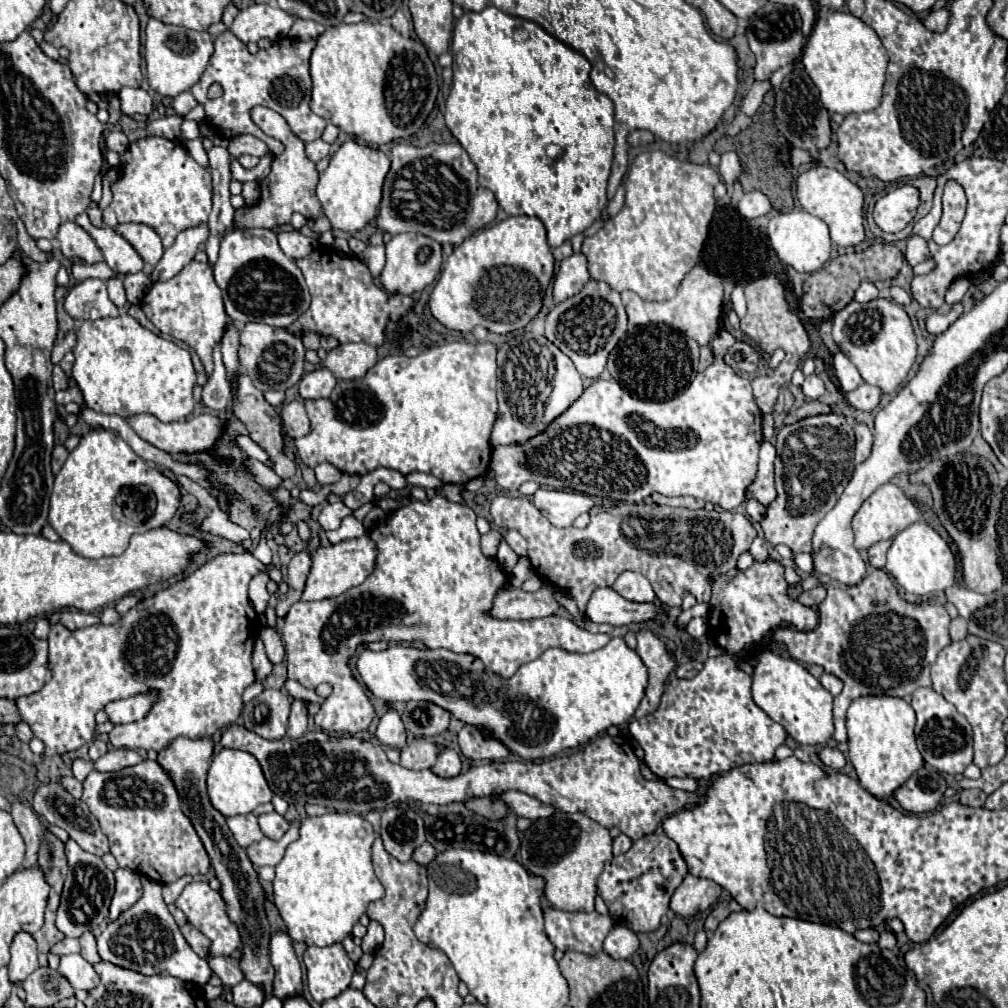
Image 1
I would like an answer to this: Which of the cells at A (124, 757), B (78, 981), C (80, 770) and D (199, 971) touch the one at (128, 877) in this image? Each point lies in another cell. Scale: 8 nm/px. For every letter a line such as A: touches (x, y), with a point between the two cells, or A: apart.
A: apart
B: apart
C: apart
D: touches (133, 903)

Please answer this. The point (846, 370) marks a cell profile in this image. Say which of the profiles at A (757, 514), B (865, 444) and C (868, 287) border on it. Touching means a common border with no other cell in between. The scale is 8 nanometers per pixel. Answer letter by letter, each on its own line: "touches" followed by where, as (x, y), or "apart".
A: apart
B: apart
C: apart

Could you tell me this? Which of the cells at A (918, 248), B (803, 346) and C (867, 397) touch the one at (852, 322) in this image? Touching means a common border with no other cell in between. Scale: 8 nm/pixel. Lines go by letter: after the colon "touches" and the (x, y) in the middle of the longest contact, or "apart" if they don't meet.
A: apart
B: apart
C: touches (874, 386)

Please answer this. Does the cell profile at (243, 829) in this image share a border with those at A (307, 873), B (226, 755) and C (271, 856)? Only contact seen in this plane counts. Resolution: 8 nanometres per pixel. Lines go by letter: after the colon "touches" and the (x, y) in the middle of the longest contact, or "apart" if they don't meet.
A: apart
B: touches (239, 813)
C: touches (254, 841)

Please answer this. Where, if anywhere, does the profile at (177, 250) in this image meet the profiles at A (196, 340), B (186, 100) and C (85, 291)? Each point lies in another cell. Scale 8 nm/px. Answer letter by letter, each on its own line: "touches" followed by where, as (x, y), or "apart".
A: touches (176, 274)
B: apart
C: apart

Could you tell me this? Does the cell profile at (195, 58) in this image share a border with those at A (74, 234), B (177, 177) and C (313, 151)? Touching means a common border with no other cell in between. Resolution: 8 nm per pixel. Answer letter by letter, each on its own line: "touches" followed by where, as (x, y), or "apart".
A: apart
B: apart
C: apart

